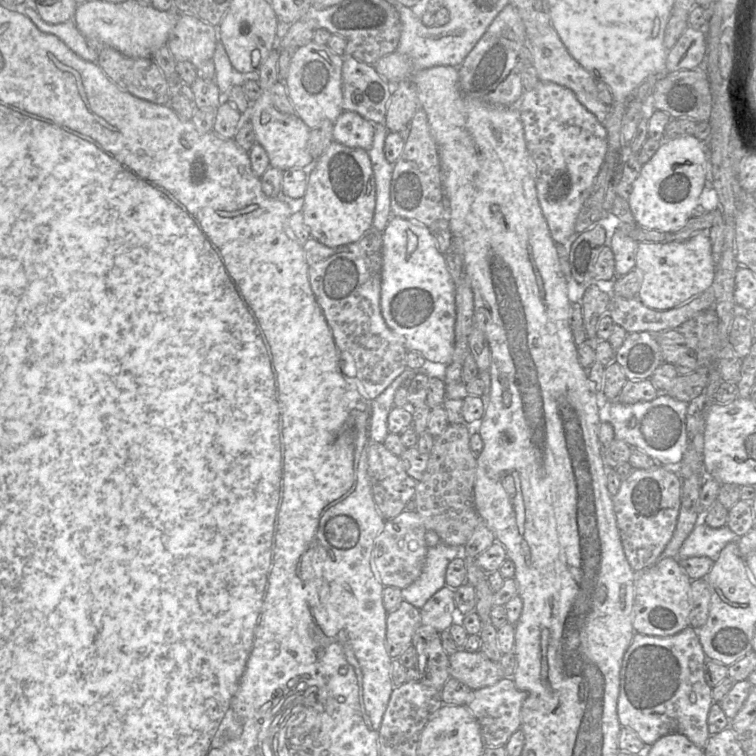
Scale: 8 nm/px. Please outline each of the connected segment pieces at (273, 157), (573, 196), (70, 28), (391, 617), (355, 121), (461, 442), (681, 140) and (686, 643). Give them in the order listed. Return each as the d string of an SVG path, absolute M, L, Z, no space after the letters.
M274 49L269 54L266 61L260 67L258 74L258 85L260 87L259 98L251 102L251 116L256 142L263 146L268 157L270 166L280 170L290 168L309 169L315 159L308 150L308 139L310 128L296 115L284 114L278 111L272 99L272 87L277 80L277 62L279 59L279 51Z
M538 81L534 89L523 92L519 115L527 150L536 165L536 190L542 213L556 245L567 244L571 236L579 235L575 233L576 219L604 163L608 149L607 130L578 101L573 91L551 82Z
M31 2L23 7L15 9L28 17L41 32L58 37L81 59L89 62L97 62L99 54L86 44L86 37L81 34L73 20L68 20L59 24L49 24L40 17Z
M402 601L397 608L389 611L386 621L386 651L396 659L412 644L413 635L421 621L420 610Z
M343 111L334 122L333 140L351 148L369 150L375 125L356 112Z
M448 424L439 436L434 437L426 471L422 480L416 484L413 497L415 512L422 520L425 529L435 531L440 542L458 547L463 547L466 544L474 529L482 522L475 509L473 495L477 458L470 450L470 435L465 424Z
M679 136L661 145L654 156L642 166L627 201L636 224L663 233L674 233L682 229L691 218L692 210L699 204L704 207L706 212L718 209L719 199L713 185L712 170L706 154L706 145L695 136Z
M692 626L667 637L635 633L620 670L617 714L621 726L636 732L646 746L669 733L681 733L703 750L710 737L707 720L714 703L705 680L706 660Z

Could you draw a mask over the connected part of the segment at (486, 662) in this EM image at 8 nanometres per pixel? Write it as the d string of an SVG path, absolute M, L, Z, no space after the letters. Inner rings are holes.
M464 649L449 656L449 673L450 677L464 683L471 690L492 686L504 678L500 662L490 660L481 651L471 653Z

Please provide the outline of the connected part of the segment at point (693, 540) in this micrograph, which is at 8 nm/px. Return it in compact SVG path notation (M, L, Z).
M699 521L681 545L677 559L705 556L715 561L722 549L730 542L738 542L736 535L727 525L711 528Z

